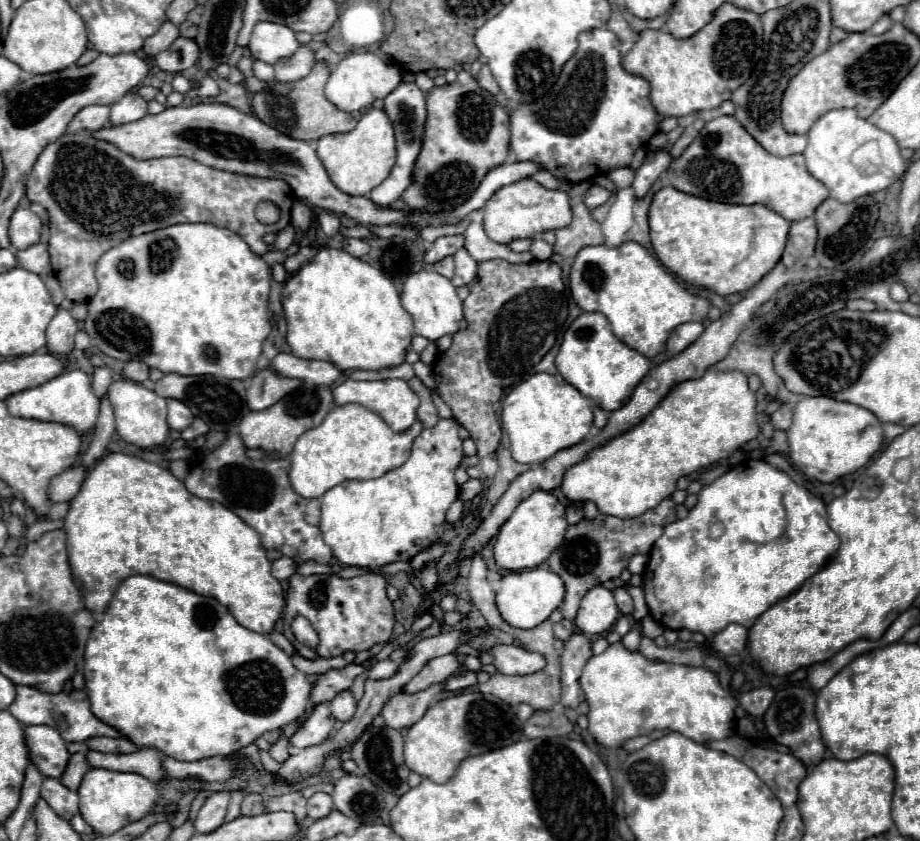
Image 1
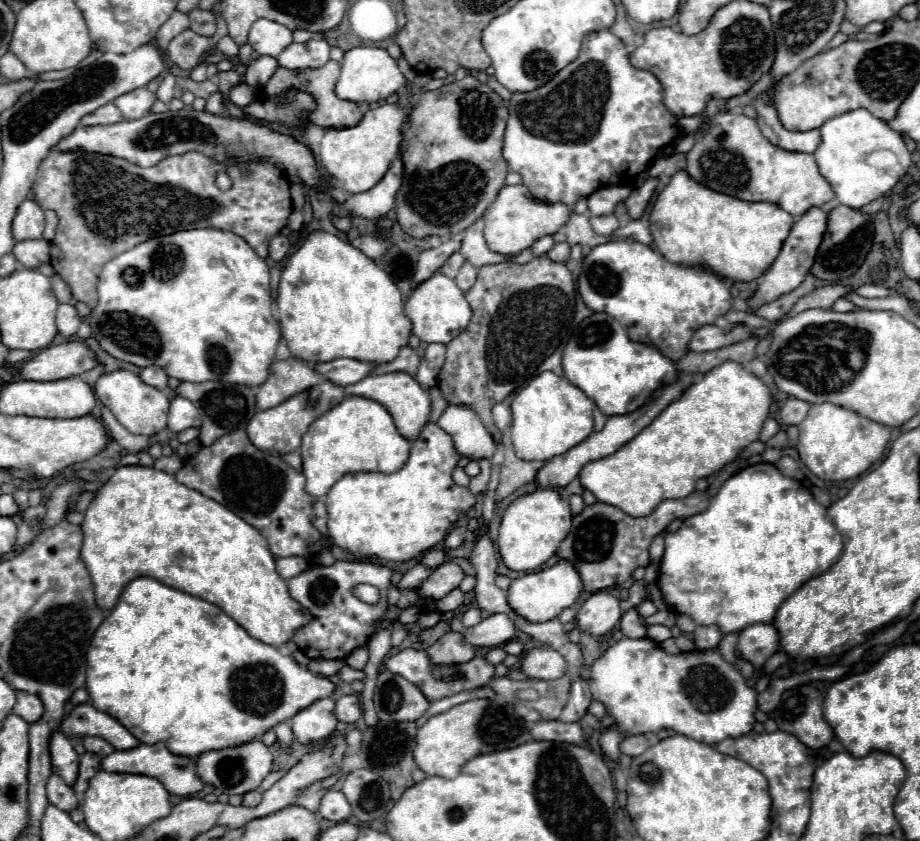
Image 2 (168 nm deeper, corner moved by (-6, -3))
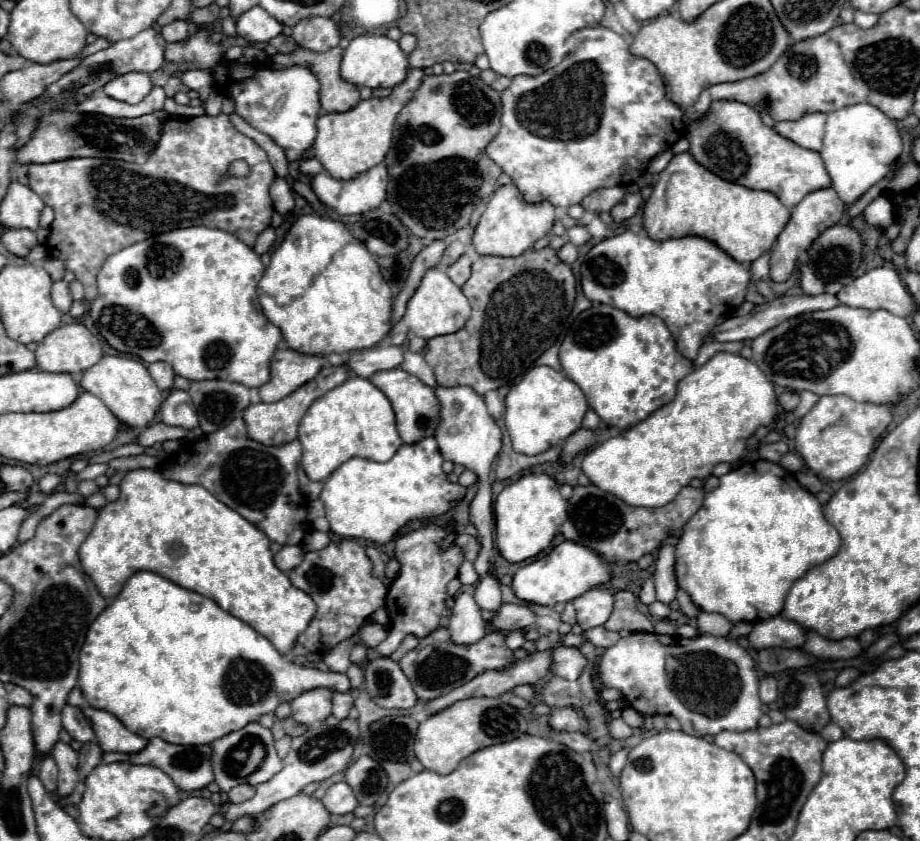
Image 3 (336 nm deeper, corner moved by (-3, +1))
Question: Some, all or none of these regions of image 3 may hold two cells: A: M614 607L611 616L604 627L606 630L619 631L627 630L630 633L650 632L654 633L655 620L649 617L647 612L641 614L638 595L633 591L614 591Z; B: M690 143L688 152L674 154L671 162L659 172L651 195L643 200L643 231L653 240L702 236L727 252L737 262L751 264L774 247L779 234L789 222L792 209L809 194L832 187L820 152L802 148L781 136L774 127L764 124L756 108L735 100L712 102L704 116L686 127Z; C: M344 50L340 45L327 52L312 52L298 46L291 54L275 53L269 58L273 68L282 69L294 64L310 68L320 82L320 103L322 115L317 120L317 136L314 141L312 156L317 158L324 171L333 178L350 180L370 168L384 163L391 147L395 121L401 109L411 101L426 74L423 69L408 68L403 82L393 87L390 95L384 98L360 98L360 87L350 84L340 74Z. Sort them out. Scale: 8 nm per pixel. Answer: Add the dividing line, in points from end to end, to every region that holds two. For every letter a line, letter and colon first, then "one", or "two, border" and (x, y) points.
A: one
B: two, border (689, 151), (698, 163), (707, 167), (721, 178), (753, 189), (770, 191), (791, 209)
C: two, border (361, 100), (345, 111), (323, 112)

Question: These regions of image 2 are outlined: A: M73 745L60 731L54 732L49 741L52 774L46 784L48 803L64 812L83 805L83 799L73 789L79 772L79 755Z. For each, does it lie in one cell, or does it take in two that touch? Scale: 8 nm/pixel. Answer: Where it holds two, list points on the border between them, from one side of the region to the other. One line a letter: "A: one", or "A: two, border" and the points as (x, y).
A: two, border (52, 773), (55, 772), (72, 786)

